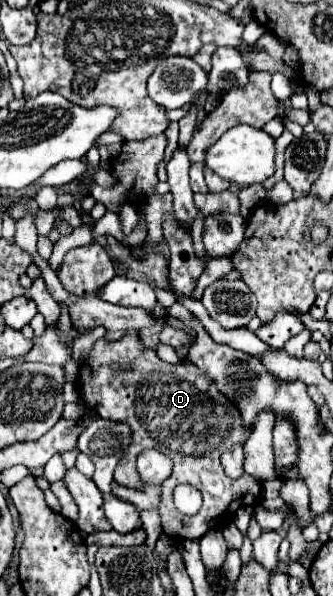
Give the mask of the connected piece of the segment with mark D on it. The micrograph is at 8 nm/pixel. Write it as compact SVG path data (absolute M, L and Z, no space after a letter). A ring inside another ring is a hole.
M135 331L115 343L99 339L81 367L79 391L99 417L125 421L131 427L131 443L115 467L117 483L141 487L141 481L137 481L135 457L145 449L157 449L173 461L173 475L163 485L163 501L159 505L163 531L169 537L197 541L209 529L221 527L225 517L233 517L237 507L257 505L261 499L261 481L257 477L241 475L239 479L231 479L225 475L221 467L221 453L237 443L243 445L251 431L241 423L243 419L239 409L219 393L215 385L209 383L207 375L193 363L163 363L155 351L143 349ZM133 349L141 349L137 359L133 359ZM117 365L125 365L125 369L121 369L123 373L117 373L117 381L113 381L111 375ZM181 483L191 483L203 493L203 507L193 517L187 517L173 507L173 489Z

